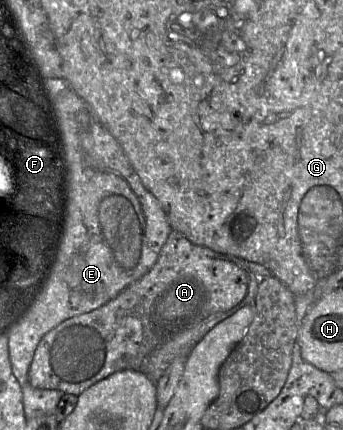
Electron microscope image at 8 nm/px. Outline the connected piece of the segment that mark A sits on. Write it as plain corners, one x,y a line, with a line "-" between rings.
172,230
151,270
124,289
105,305
88,313
74,316
49,331
40,340
28,371
35,388
59,390
79,396
84,390
124,369
137,369
145,356
174,334
202,322
215,313
238,307
249,286
248,261
196,245
183,234

